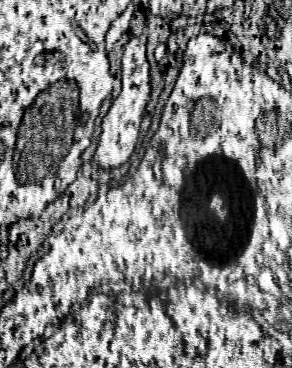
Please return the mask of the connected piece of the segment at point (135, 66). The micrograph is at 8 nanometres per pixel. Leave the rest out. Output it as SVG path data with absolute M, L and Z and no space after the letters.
M131 37L127 41L127 45L124 45L123 48L121 69L121 93L119 93L119 97L113 99L111 109L107 111L107 115L101 121L101 135L97 141L97 151L93 155L93 161L101 169L113 169L113 167L123 165L135 149L141 119L143 119L145 107L149 103L149 95L151 95L150 65L146 57L145 41L141 41L139 37Z

